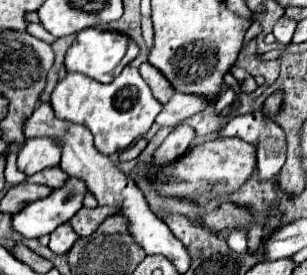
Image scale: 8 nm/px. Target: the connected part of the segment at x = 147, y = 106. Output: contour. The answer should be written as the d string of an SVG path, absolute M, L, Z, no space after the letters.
M125 66L123 72L109 84L89 80L79 72L69 72L55 86L51 94L51 106L55 116L87 126L95 138L95 148L99 148L99 152L105 156L129 148L151 128L155 116L161 112L161 104L151 96L145 80L139 76L139 70L133 66Z

